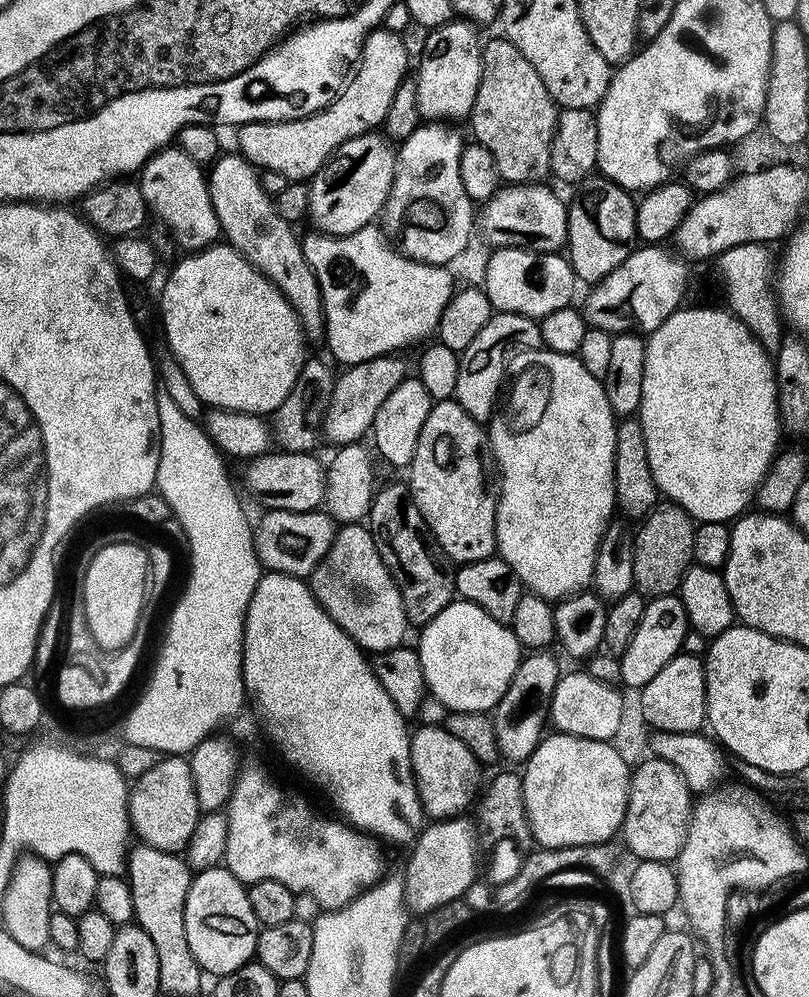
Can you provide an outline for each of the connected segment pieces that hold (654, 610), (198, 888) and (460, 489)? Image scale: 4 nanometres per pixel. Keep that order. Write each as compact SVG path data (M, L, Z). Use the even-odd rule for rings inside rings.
M679 595L658 596L649 599L644 606L642 622L638 622L638 630L634 630L634 638L630 638L630 646L618 657L620 664L620 680L628 688L639 690L670 662L670 658L681 655L684 639L689 634L688 615L682 606Z
M224 866L206 868L193 875L192 885L186 894L184 925L186 926L186 942L190 942L190 954L194 954L198 966L207 975L209 972L212 978L230 974L255 957L258 934L262 927L258 918L254 918L254 909L250 906L247 887Z
M454 398L435 401L422 426L422 434L418 434L418 446L414 450L406 483L412 493L414 506L418 506L429 532L436 540L436 545L442 549L449 561L457 565L491 560L498 552L496 547L498 496L493 489L492 492L488 489L488 472L484 469L484 456L486 460L485 425L470 414L466 414L466 410L462 410L462 406Z

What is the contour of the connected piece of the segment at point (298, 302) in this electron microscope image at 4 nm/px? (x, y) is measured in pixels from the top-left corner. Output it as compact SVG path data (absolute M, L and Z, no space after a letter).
M224 154L211 165L207 177L214 214L225 241L279 289L295 310L305 333L319 333L322 305L316 275L306 262L303 243L296 236L293 223L277 214L276 201L260 185L257 169L239 154Z

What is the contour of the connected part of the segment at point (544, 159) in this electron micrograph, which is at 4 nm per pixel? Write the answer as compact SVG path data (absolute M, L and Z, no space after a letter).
M497 38L483 45L482 74L478 82L478 94L474 98L472 115L472 132L475 143L486 146L494 158L494 166L498 170L501 181L508 184L535 184L543 181L550 172L550 146L552 134L556 129L558 105L552 101L546 90L546 82L538 78L538 70L526 62L522 50L511 44L509 40Z

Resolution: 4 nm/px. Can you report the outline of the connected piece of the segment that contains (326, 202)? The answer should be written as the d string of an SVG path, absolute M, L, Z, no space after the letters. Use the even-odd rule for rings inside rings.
M371 131L365 136L350 138L339 148L332 159L320 167L320 171L312 177L308 184L308 216L310 220L320 227L317 229L321 233L330 236L349 236L359 228L365 228L377 219L375 216L379 212L381 215L385 211L395 173L396 152L393 145L383 135Z

